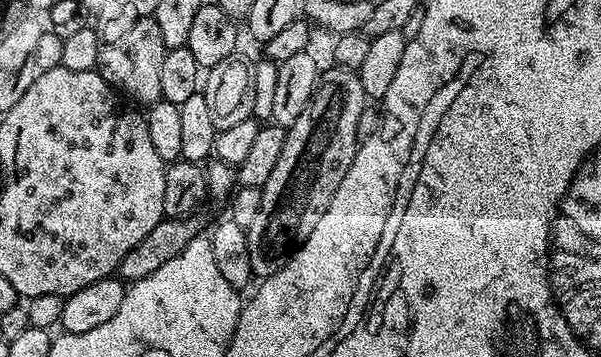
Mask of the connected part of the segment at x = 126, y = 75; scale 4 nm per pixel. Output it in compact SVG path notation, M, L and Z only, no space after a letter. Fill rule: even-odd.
M153 16L140 17L137 21L129 22L125 29L126 34L123 37L116 38L111 45L103 44L99 48L100 72L103 79L113 85L119 94L127 98L130 96L131 102L143 101L143 106L149 107L162 100L160 63L164 61L167 48L160 35L160 23L156 23Z

